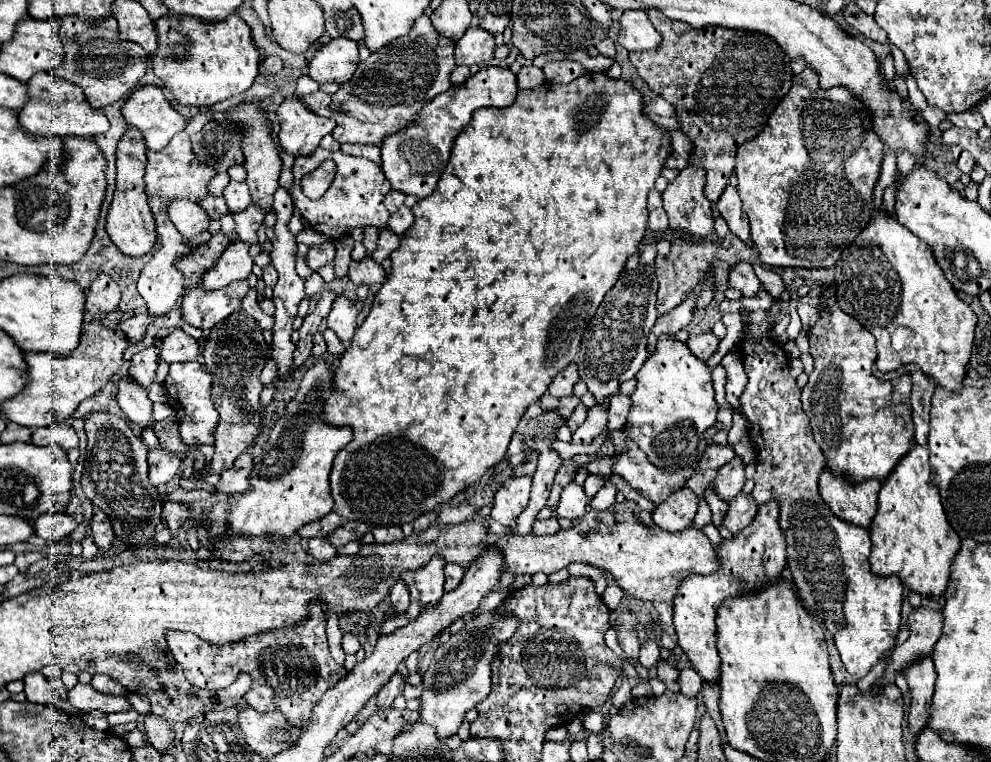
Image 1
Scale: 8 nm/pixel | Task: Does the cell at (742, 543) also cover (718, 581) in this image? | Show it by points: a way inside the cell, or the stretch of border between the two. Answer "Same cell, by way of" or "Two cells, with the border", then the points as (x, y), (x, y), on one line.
Same cell, by way of (734, 563), (734, 578)

